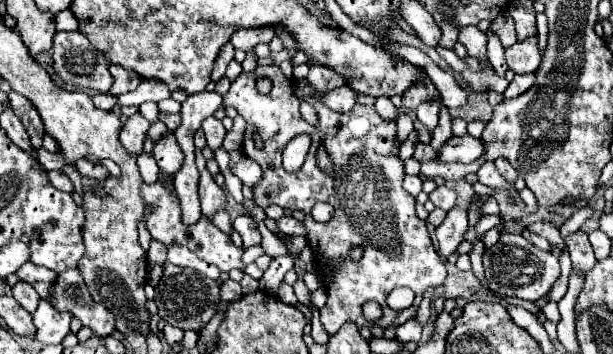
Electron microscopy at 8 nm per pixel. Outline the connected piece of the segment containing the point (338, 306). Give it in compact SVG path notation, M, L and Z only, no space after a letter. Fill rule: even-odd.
M258 66L250 74L242 72L222 98L224 106L234 106L248 122L242 154L258 162L262 168L262 180L252 188L256 204L264 210L270 204L278 204L280 208L296 208L306 212L306 238L316 254L318 272L328 292L328 302L320 310L324 330L332 336L346 322L352 322L358 328L372 326L372 322L366 322L362 316L362 304L368 300L382 306L384 318L378 322L378 326L384 330L410 320L416 314L426 288L438 288L446 280L446 266L432 246L426 222L414 212L414 196L402 188L406 174L398 156L400 142L396 138L396 122L380 118L374 106L356 102L352 112L334 112L314 96L308 96L306 102L310 102L318 114L318 124L312 126L300 114L300 98L294 94L294 80L286 78L278 66ZM260 76L268 76L274 82L272 92L266 96L256 90L256 80ZM256 128L262 136L262 148L256 148L252 140ZM302 132L312 138L312 146L300 170L290 174L282 168L282 150L294 136ZM322 144L334 164L332 174L318 168L316 152ZM316 202L328 202L334 208L334 214L342 214L342 222L312 220L310 210ZM354 246L362 246L362 258L356 262L350 260L350 250ZM330 258L344 258L344 262L340 268L332 268L328 262ZM398 286L406 286L416 294L414 304L400 312L390 310L386 304L386 296Z

